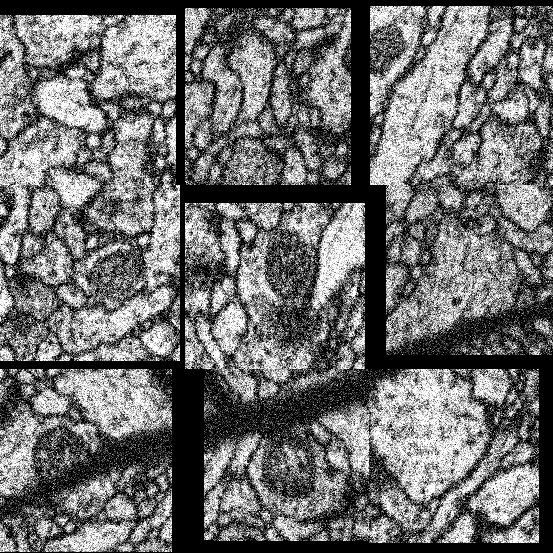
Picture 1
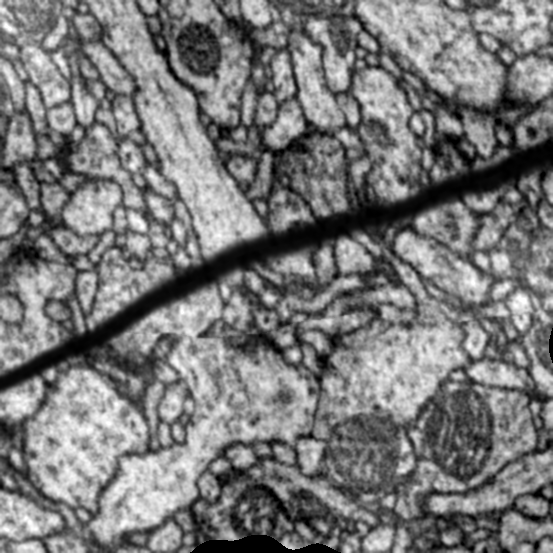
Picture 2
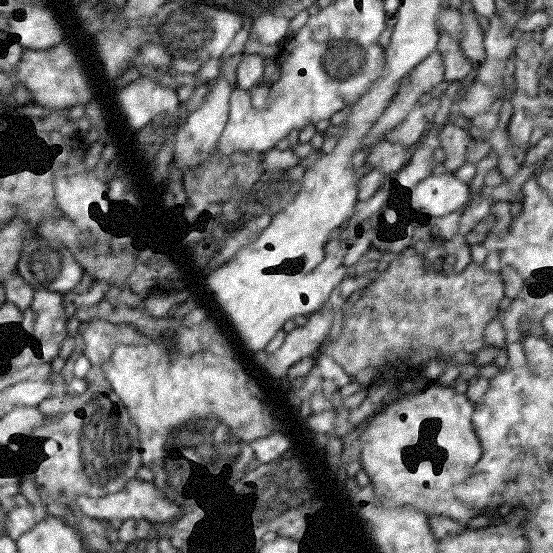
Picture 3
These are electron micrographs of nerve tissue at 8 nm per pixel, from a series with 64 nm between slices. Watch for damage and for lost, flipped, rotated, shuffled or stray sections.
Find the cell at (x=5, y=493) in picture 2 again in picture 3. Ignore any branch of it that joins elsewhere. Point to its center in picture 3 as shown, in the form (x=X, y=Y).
(x=492, y=544)

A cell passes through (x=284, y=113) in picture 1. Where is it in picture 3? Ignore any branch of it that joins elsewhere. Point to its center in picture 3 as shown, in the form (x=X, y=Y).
(x=251, y=67)

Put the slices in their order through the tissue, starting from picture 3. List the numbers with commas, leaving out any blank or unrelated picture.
3, 2, 1

